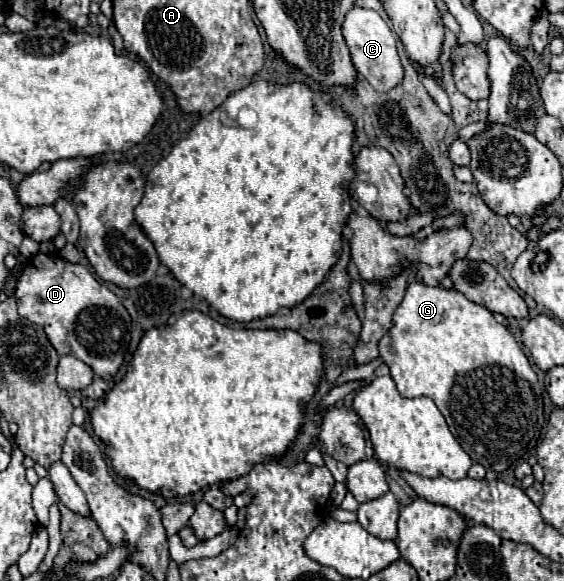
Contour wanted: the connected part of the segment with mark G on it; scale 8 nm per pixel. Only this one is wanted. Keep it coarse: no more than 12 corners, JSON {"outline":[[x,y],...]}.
{"outline":[[412,281],[378,351],[474,463],[536,447],[538,377],[456,289]]}

